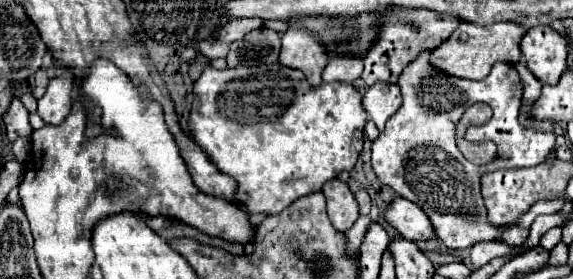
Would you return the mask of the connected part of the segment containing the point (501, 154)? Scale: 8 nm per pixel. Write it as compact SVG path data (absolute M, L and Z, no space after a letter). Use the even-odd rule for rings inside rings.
M422 53L400 75L398 85L404 103L372 143L372 169L380 183L392 187L400 197L414 201L428 215L436 237L448 249L466 249L478 241L502 241L512 247L522 245L530 233L526 227L496 227L488 223L486 205L480 195L480 177L500 169L540 165L552 151L556 135L520 125L518 111L524 83L514 65L496 63L486 79L464 81L438 73L428 65L428 55ZM496 69L498 75L494 75ZM476 101L490 105L494 111L486 125L474 127L474 141L490 139L498 145L498 157L484 167L466 161L456 147L456 123Z

